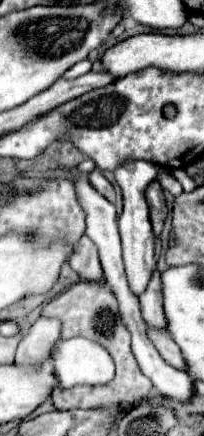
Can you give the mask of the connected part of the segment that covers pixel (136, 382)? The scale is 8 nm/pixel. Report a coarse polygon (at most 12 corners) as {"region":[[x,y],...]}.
{"region":[[105,282],[73,284],[41,316],[61,338],[99,342],[117,374],[91,390],[55,388],[57,410],[107,408],[151,394]]}

